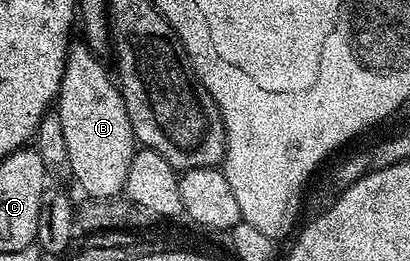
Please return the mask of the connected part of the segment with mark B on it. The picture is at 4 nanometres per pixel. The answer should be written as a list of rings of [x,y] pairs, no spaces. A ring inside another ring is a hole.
[[[83,41],[69,42],[64,58],[64,72],[60,94],[54,104],[62,121],[62,137],[66,141],[68,171],[76,178],[87,198],[115,199],[126,185],[130,161],[138,144],[136,134],[126,113],[124,98],[120,96],[117,80],[104,68],[103,58],[91,51]]]

